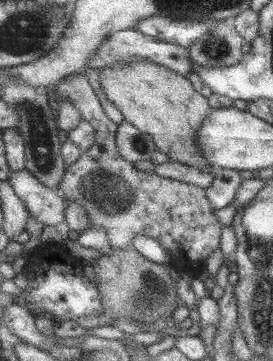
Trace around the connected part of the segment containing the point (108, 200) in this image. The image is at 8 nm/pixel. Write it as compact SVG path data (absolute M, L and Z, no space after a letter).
M83 73L75 75L59 83L59 86L54 91L59 91L65 96L69 96L71 101L74 101L75 107L79 109L79 113L84 120L91 123L96 130L94 143L91 148L88 148L81 155L77 162L69 165L65 178L61 182L61 195L67 200L74 200L77 204L82 204L88 212L91 226L95 228L104 228L108 242L114 248L127 248L134 244L136 236L144 234L145 236L152 236L156 238L168 256L172 258L173 266L184 272L192 274L193 278L203 278L205 276L205 268L209 256L220 248L222 245L222 230L224 225L219 222L216 208L212 205L208 197L207 190L197 186L197 184L189 184L189 182L181 182L171 178L164 178L155 172L143 172L137 170L132 162L129 162L119 152L116 141L116 132L118 124L115 124L103 110L93 86L89 84L89 74Z

